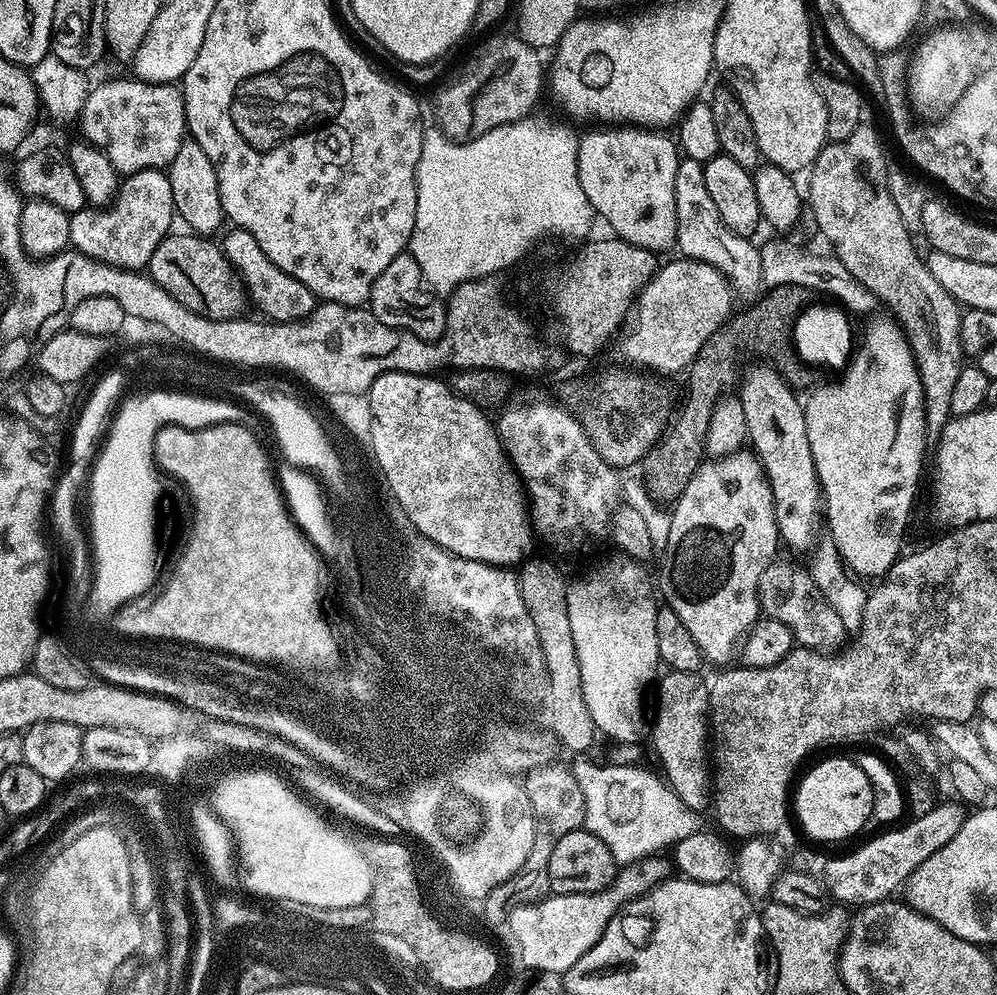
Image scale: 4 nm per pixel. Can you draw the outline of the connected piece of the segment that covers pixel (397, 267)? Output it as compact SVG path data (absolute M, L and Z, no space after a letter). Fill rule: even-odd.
M405 250L378 274L370 297L370 310L378 322L386 322L391 328L401 328L423 340L437 340L444 332L448 309L445 301L422 278L418 262L414 262L411 252Z

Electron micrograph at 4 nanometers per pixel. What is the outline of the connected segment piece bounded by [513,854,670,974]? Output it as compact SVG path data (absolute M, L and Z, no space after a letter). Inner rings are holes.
M651 855L632 864L623 865L613 878L611 886L597 892L582 894L549 895L539 904L527 904L517 908L513 921L516 935L523 940L525 959L529 964L537 964L543 968L553 968L557 974L563 974L602 938L606 926L620 913L625 904L637 900L639 896L657 888L670 876L670 864L659 855ZM669 868L669 872L668 872Z

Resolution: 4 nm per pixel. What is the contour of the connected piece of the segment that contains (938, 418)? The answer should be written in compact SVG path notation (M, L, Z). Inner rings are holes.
M861 122L854 130L854 134L850 134L845 140L834 140L825 143L824 149L818 154L818 158L813 162L808 176L808 192L806 188L806 204L812 207L812 216L816 219L816 224L820 227L820 232L826 239L832 243L831 251L834 253L835 259L842 262L842 266L846 266L846 270L850 270L850 274L854 274L854 278L858 282L862 282L862 286L866 286L866 290L872 292L873 297L877 301L880 300L889 308L891 315L897 324L904 329L904 334L908 338L908 344L912 347L912 357L916 360L916 368L920 371L920 381L922 382L922 390L924 391L924 417L926 418L926 426L929 433L939 434L939 432L947 426L952 411L950 410L950 397L954 390L954 382L958 378L962 365L965 363L966 357L962 350L962 342L960 341L960 317L962 315L961 305L957 304L956 299L950 294L946 294L946 290L942 290L942 282L934 279L934 274L930 274L925 257L916 253L916 248L912 245L914 240L913 233L903 224L902 216L898 212L898 207L891 200L890 190L888 189L888 176L890 166L888 160L884 157L884 148L880 145L880 136L874 129L868 125L868 122Z

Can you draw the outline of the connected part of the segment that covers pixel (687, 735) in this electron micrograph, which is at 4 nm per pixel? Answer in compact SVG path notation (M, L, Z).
M671 670L659 677L655 689L656 721L652 724L652 744L664 767L667 785L690 810L703 813L704 807L710 804L710 709L708 684L700 678L695 672Z

